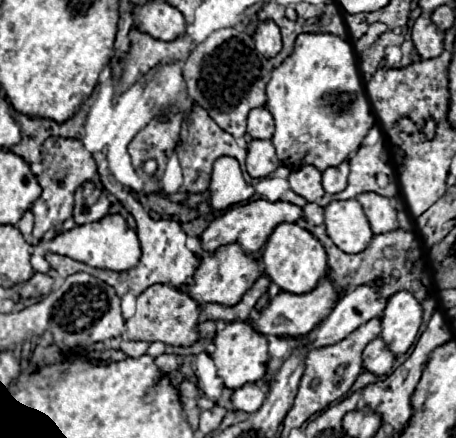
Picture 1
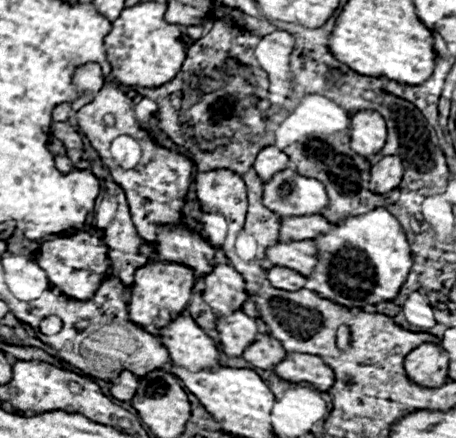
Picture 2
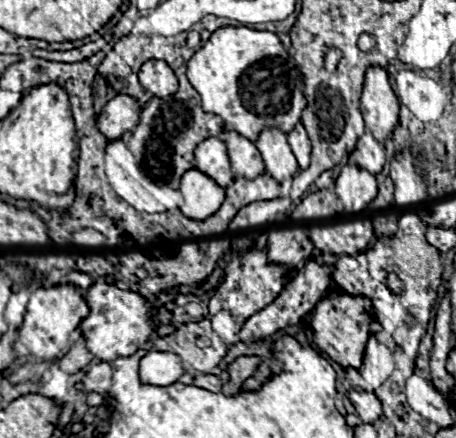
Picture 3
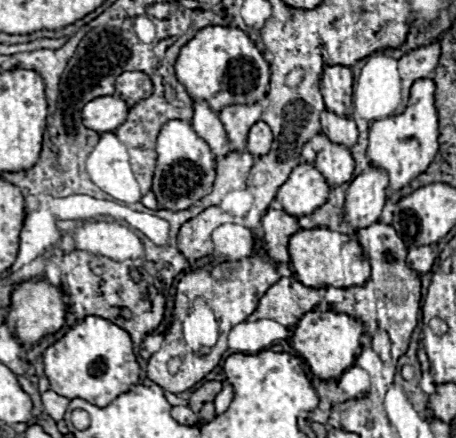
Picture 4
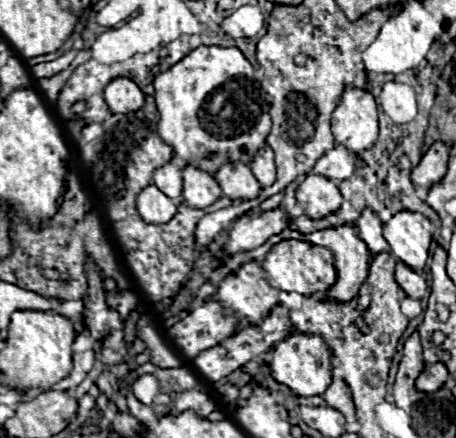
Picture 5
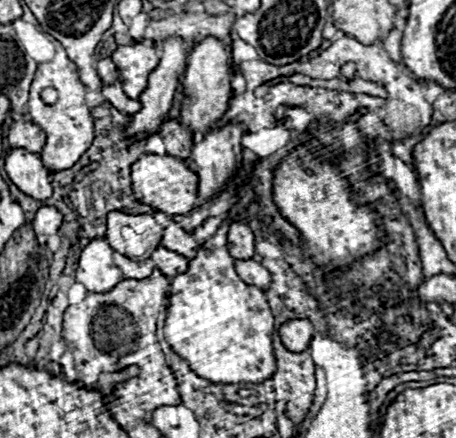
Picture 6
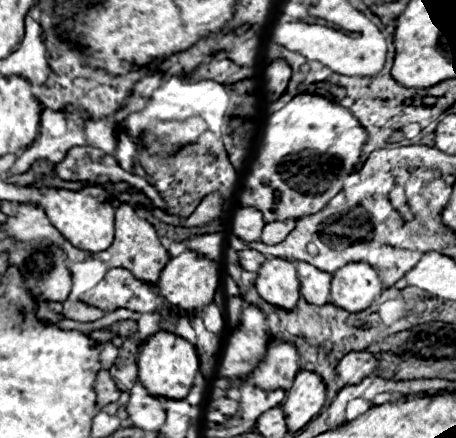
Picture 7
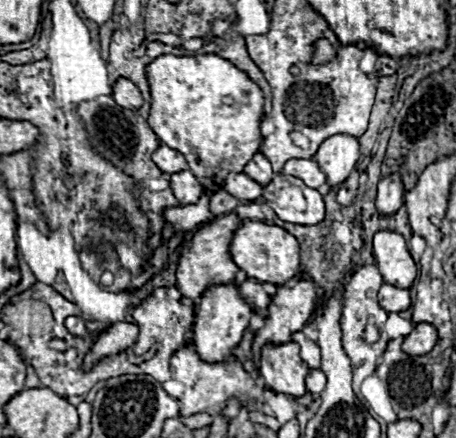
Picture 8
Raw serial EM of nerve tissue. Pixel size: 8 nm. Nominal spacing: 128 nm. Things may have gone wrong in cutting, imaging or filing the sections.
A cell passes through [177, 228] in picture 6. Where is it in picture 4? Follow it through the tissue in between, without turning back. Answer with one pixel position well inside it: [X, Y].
[237, 120]

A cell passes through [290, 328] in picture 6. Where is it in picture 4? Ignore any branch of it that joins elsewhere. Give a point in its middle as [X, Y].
[138, 86]

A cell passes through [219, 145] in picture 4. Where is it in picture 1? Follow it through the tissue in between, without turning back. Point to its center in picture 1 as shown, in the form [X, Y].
[261, 161]

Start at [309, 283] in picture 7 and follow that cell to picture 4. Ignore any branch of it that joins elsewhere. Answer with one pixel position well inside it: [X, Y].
[341, 130]

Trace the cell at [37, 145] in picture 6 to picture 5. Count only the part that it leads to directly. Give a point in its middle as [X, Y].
[415, 286]

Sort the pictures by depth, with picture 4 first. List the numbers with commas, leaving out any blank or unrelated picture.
4, 2, 3, 5, 7, 1, 8, 6

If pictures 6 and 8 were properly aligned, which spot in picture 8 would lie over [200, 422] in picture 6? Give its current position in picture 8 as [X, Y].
[231, 18]

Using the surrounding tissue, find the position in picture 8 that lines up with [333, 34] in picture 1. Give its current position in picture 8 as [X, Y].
[166, 53]

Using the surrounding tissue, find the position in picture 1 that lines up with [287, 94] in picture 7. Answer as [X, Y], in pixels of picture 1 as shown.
[283, 40]

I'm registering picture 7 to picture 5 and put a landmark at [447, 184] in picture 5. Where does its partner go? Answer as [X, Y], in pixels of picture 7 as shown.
[365, 391]

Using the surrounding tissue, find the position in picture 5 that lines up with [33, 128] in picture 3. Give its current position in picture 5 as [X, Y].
[17, 116]

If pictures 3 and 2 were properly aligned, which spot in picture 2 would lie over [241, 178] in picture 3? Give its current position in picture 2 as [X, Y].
[269, 214]

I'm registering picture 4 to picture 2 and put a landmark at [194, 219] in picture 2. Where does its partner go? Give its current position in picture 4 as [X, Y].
[239, 251]

